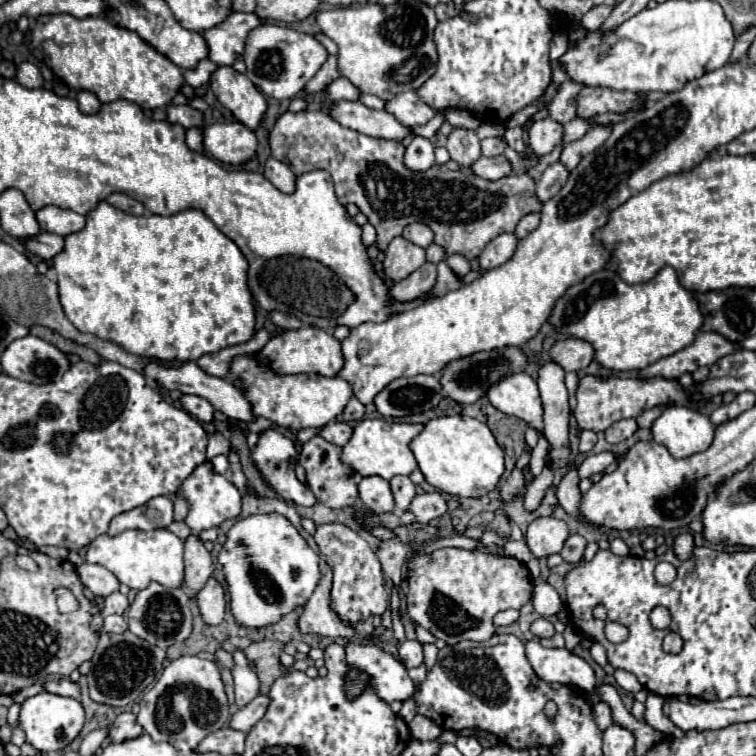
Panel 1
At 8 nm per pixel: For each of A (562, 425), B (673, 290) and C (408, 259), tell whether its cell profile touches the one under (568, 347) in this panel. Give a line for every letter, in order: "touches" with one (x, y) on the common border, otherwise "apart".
A: touches (559, 364)
B: touches (587, 341)
C: apart

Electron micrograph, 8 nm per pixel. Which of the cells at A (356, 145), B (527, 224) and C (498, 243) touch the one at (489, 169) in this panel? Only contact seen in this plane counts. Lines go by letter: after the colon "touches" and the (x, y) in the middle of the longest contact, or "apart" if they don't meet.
A: touches (487, 178)
B: apart
C: apart

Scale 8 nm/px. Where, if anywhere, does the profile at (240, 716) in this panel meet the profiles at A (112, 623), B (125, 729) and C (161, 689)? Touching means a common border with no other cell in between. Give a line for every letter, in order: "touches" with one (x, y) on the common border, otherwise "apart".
A: apart
B: apart
C: touches (229, 718)

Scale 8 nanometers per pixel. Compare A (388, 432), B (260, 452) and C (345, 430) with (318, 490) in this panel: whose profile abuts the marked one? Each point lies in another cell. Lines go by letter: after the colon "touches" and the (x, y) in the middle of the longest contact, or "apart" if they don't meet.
A: touches (347, 464)
B: touches (312, 492)
C: touches (330, 442)

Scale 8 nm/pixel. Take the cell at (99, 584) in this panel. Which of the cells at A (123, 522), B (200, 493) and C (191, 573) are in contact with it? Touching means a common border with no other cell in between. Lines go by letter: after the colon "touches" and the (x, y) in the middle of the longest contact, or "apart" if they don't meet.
A: apart
B: apart
C: apart

